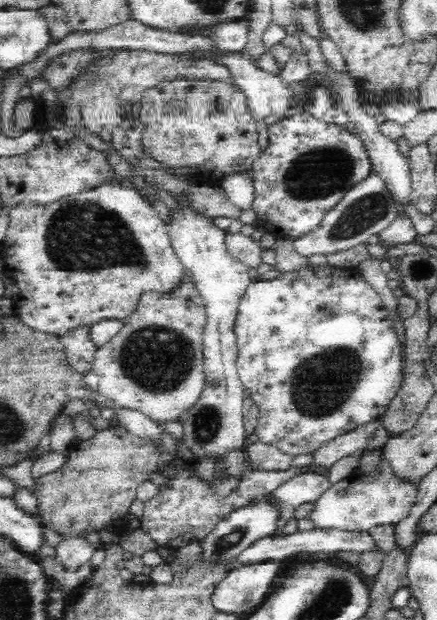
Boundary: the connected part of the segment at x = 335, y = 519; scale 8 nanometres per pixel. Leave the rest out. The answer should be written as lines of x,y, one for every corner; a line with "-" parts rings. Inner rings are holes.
382,457
374,470
364,473
355,470
344,480
331,484
318,500
309,517
317,529
334,528
342,531
368,531
374,526
397,525
406,520
418,500
418,484
398,477
390,462

